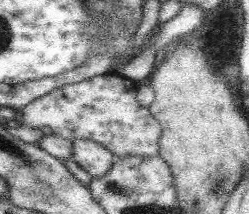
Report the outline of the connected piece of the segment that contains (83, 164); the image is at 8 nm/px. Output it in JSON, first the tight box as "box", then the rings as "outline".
{"box":[72,140,116,178],"outline":[[[74,140],[72,143],[72,155],[74,161],[84,172],[90,174],[91,178],[100,178],[108,173],[112,162],[116,161],[108,150],[100,144],[90,140]]]}

